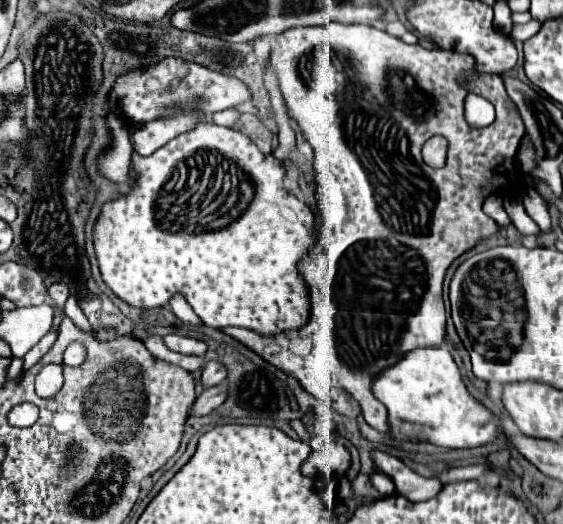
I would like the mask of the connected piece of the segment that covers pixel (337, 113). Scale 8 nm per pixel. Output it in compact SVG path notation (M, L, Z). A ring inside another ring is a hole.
M329 22L325 26L297 26L297 28L289 28L281 34L277 34L277 48L271 50L269 56L269 68L275 70L275 78L279 84L279 90L283 94L287 112L293 120L297 120L297 124L301 126L301 130L309 136L311 132L311 146L315 148L315 154L323 154L323 150L327 150L333 156L335 166L339 168L339 178L347 184L351 184L351 194L349 194L349 218L347 224L339 230L339 232L321 232L321 242L317 242L313 246L313 250L307 254L307 258L301 262L301 274L305 276L305 280L329 280L329 276L325 276L325 268L329 268L329 272L333 272L333 304L337 304L337 346L335 346L335 358L331 360L331 364L335 364L335 378L339 380L339 384L343 386L345 392L349 392L361 406L363 416L367 420L369 426L373 426L375 430L389 434L389 418L387 418L387 408L373 396L369 384L375 374L379 374L381 370L389 368L391 364L399 362L403 358L403 352L409 352L413 348L431 348L431 346L439 346L443 336L445 336L445 306L443 306L443 298L441 298L441 286L443 286L443 278L447 268L467 250L475 248L483 238L491 238L493 234L499 232L499 224L495 220L491 220L489 216L483 214L481 206L483 206L483 198L489 192L501 194L501 190L505 188L505 196L519 196L523 192L523 174L521 168L517 166L517 160L511 156L511 150L519 150L519 140L523 136L523 122L517 118L509 118L509 96L503 88L503 80L497 74L483 74L477 72L477 62L473 60L473 56L469 54L461 54L461 52L449 52L449 50L425 50L423 46L415 44L405 44L401 38L391 36L385 30L373 28L373 26L365 26L365 24L341 24L341 22ZM473 92L479 94L483 98L487 98L497 112L497 118L493 124L485 126L483 130L473 130L471 126L467 126L465 118L463 118L463 102L465 96ZM441 134L447 138L449 142L449 150L447 150L447 162L443 168L431 168L423 162L421 158L421 148L423 144L435 136Z

